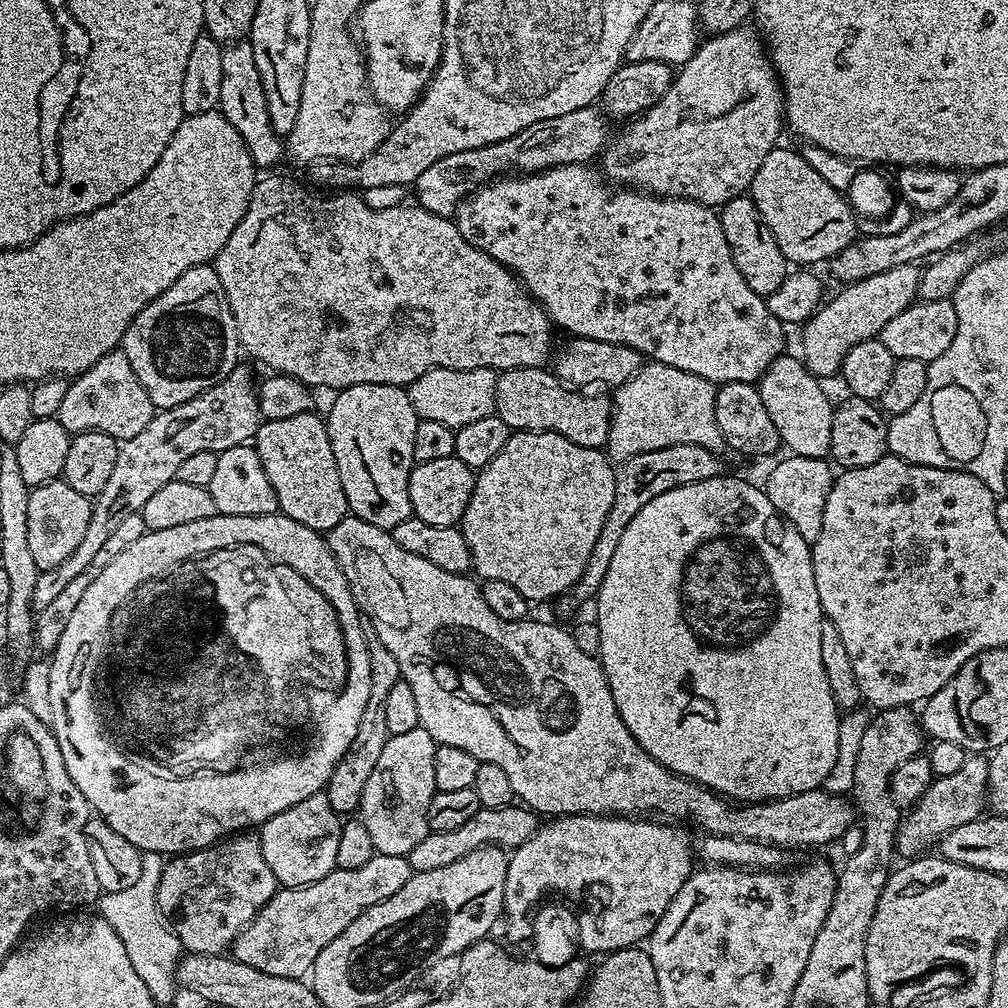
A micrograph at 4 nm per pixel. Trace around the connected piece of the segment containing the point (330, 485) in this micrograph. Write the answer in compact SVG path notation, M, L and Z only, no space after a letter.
M310 411L295 418L264 420L257 432L255 429L254 447L262 462L262 470L266 470L266 478L276 495L279 511L294 518L294 522L302 522L302 526L310 526L316 532L327 534L331 528L338 526L338 522L342 522L344 516L349 515L349 510L346 490L342 490L342 478L338 478L338 466L330 446L328 425L316 415L315 411Z

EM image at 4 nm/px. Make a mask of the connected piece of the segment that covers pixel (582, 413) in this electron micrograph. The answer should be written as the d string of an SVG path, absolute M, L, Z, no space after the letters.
M515 368L496 377L495 415L518 432L557 432L578 446L603 449L612 429L609 401L607 404L596 396L584 395L588 394L569 390L544 368Z

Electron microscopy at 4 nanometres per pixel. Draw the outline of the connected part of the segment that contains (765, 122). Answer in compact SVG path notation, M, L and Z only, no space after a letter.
M741 26L729 32L723 32L720 36L708 36L705 44L703 41L697 47L695 54L673 75L670 90L662 94L659 102L640 113L631 122L625 123L628 125L617 136L615 133L609 139L602 153L602 160L604 159L602 172L609 181L620 186L646 186L647 191L653 196L693 200L709 206L722 206L728 200L745 195L751 189L754 174L758 174L758 166L762 166L762 162L766 162L766 154L770 154L770 150L777 147L779 140L776 139L780 136L780 127L783 129L786 121L784 119L784 93L776 69L772 67L767 51L762 47L761 37L751 27L749 28Z

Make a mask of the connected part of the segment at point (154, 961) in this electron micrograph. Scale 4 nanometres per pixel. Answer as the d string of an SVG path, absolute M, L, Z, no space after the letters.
M145 852L141 855L140 862L142 872L138 874L134 886L126 886L126 890L103 893L98 900L98 912L114 930L114 934L122 938L122 946L126 946L126 955L130 957L130 966L134 966L134 974L138 974L138 978L146 982L150 998L158 1006L164 1006L178 993L176 967L182 959L182 945L173 925L160 911L156 901L158 882L166 863L165 857L158 852Z

